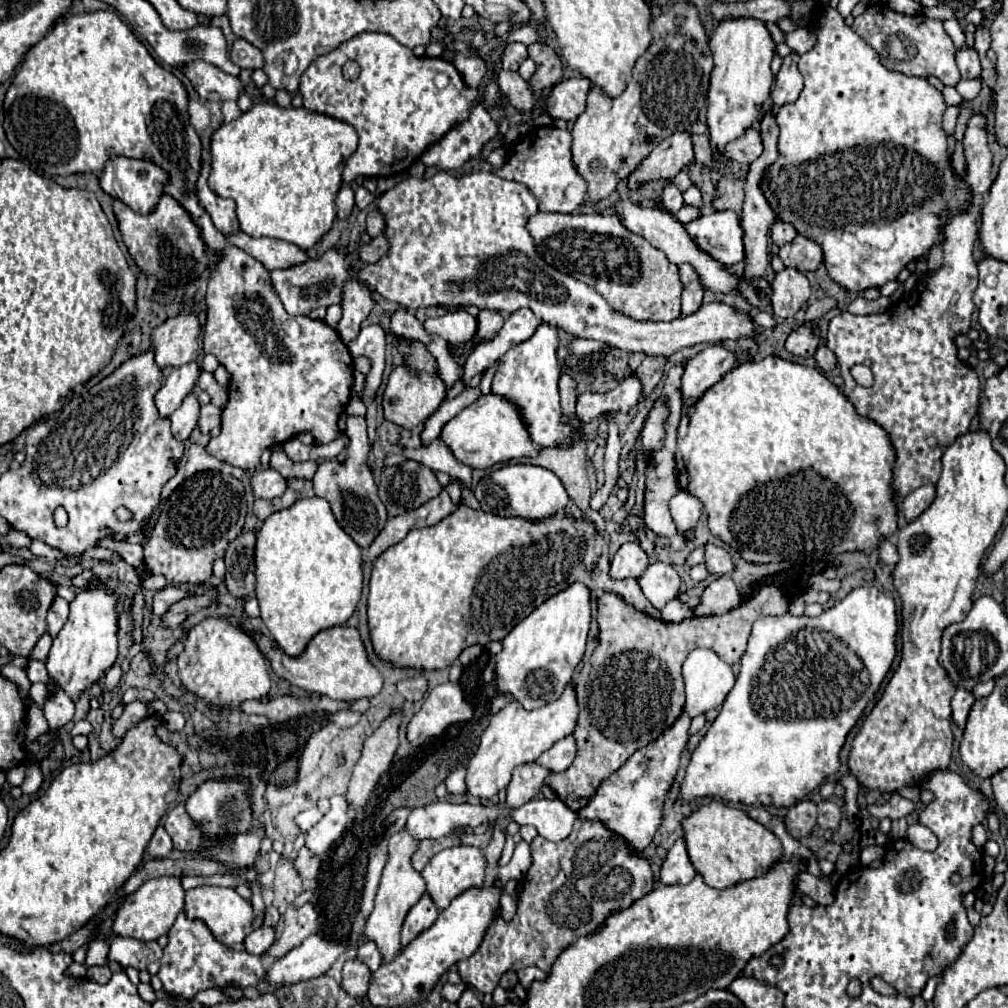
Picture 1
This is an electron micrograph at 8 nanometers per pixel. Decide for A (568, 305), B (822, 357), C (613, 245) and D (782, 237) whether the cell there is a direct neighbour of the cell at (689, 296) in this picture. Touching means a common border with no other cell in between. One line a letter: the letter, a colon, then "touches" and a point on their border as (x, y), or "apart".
A: touches (693, 312)
B: apart
C: touches (681, 291)
D: apart

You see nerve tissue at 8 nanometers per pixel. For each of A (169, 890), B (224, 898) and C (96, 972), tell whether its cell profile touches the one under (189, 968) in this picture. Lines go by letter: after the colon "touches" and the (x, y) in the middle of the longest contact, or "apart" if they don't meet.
A: touches (173, 922)
B: touches (208, 928)
C: apart

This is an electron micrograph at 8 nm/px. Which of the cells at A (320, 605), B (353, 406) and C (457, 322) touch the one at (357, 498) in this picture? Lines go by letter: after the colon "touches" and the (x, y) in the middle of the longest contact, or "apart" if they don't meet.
A: touches (339, 523)
B: touches (356, 415)
C: apart

